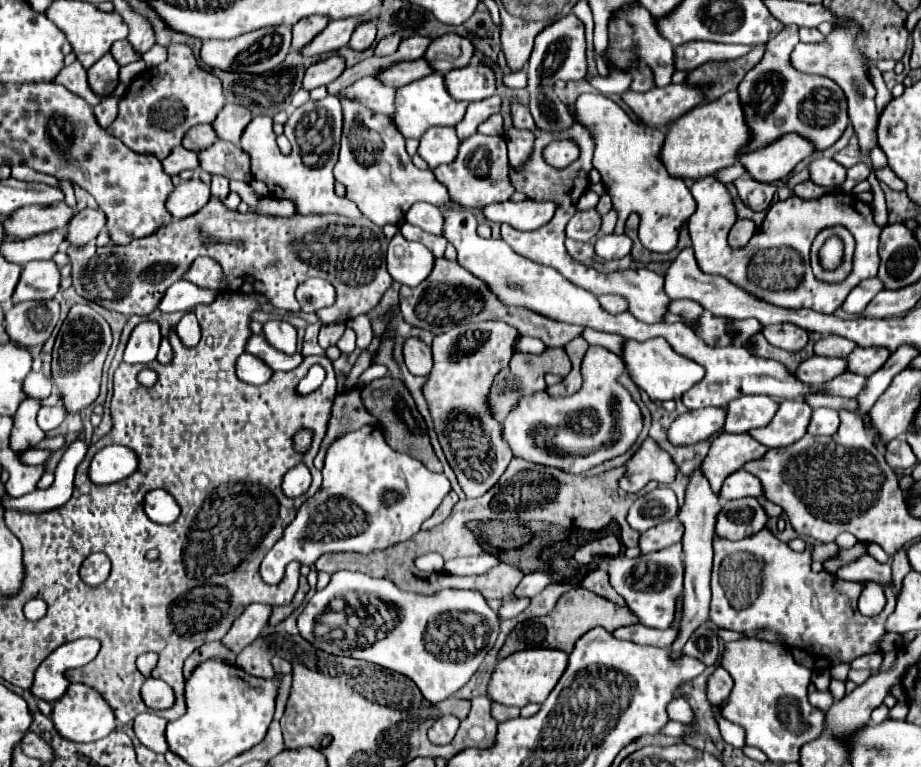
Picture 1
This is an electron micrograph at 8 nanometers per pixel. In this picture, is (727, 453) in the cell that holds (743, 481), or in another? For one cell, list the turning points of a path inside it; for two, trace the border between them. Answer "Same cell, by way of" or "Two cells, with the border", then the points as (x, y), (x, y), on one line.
Two cells, with the border (719, 496), (724, 481), (726, 481), (726, 479), (730, 477), (732, 473), (736, 473), (736, 471), (739, 471), (740, 469), (744, 468)

